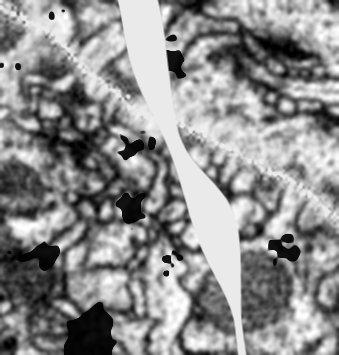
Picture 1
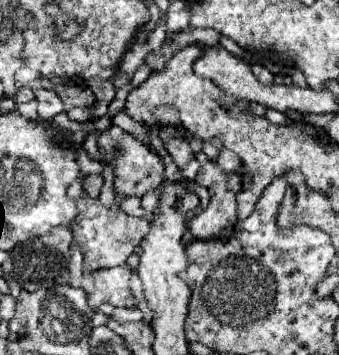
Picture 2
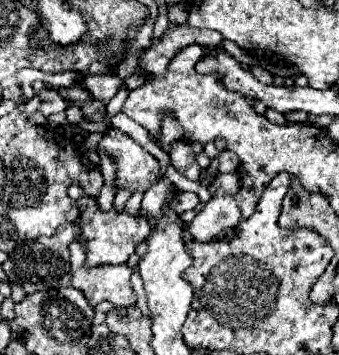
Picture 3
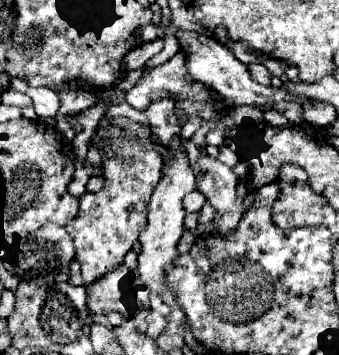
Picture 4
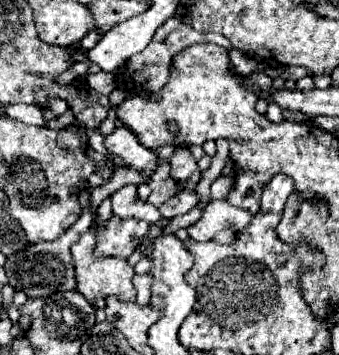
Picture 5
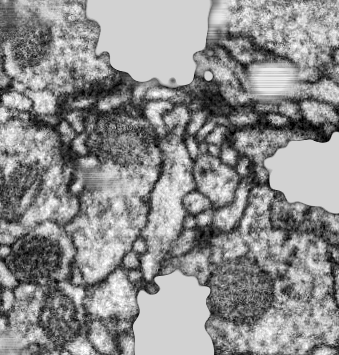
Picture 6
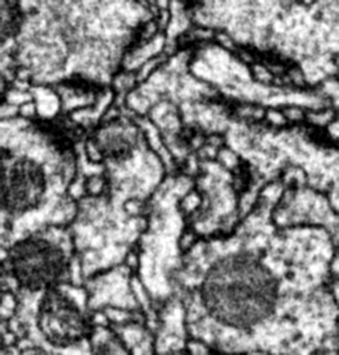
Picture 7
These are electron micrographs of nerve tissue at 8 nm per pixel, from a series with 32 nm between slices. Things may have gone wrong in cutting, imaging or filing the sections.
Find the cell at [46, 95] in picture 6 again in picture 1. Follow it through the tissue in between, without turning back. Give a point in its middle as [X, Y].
[45, 110]

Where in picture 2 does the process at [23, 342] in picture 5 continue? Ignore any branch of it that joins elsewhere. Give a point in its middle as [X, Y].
[15, 353]

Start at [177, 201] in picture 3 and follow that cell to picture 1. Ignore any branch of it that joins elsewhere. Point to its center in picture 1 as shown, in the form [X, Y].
[175, 210]

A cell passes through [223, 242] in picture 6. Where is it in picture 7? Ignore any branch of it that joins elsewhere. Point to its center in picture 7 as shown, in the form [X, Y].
[262, 288]

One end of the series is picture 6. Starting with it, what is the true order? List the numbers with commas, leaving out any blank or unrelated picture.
6, 4, 7, 2, 3, 1, 5

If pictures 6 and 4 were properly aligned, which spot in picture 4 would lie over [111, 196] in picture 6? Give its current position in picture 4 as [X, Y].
[111, 196]

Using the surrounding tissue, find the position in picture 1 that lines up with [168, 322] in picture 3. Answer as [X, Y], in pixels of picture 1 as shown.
[167, 327]

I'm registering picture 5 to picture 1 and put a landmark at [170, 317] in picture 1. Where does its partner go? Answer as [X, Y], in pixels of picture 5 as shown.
[171, 312]

